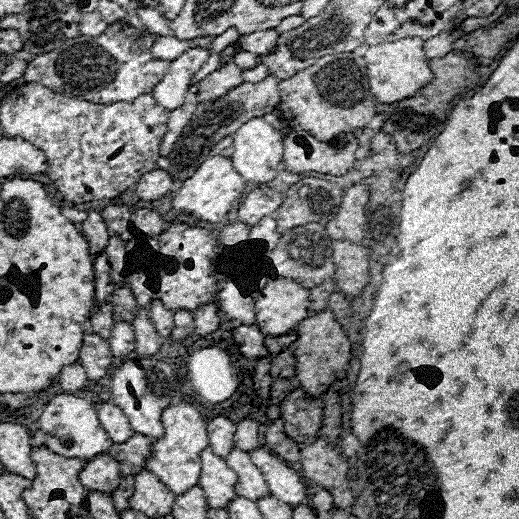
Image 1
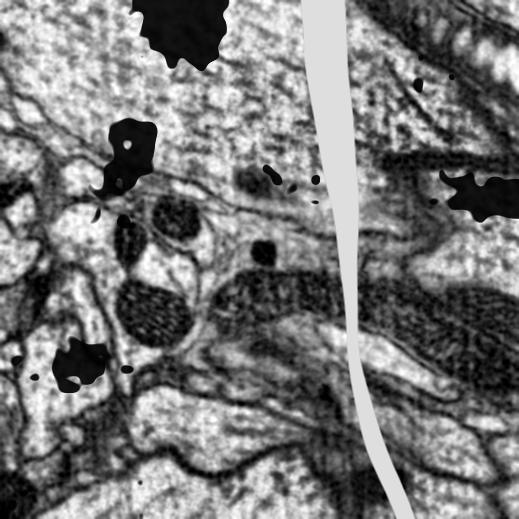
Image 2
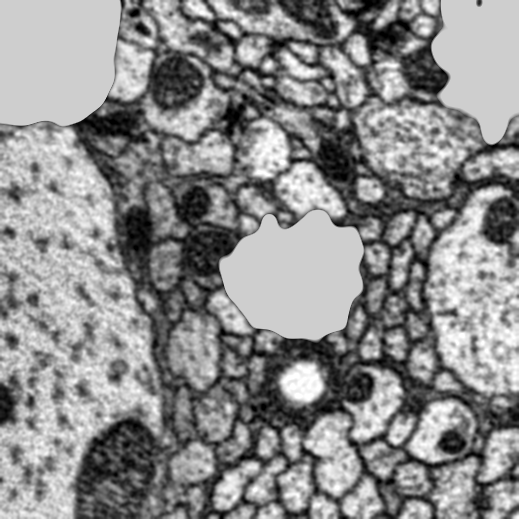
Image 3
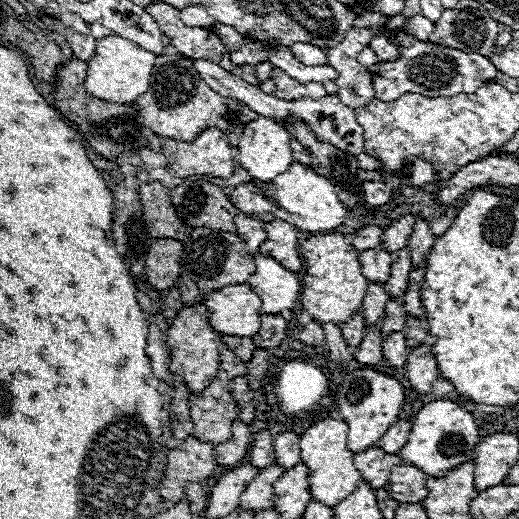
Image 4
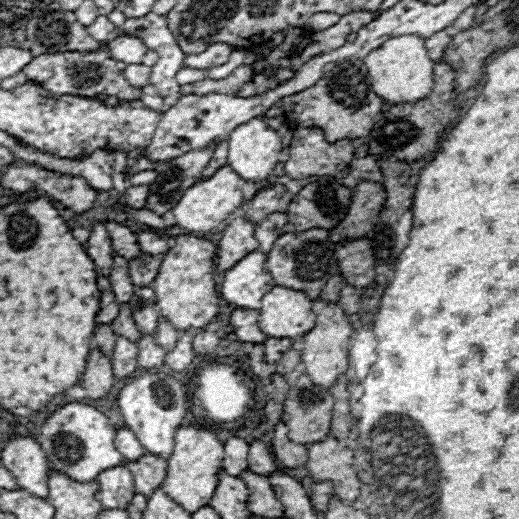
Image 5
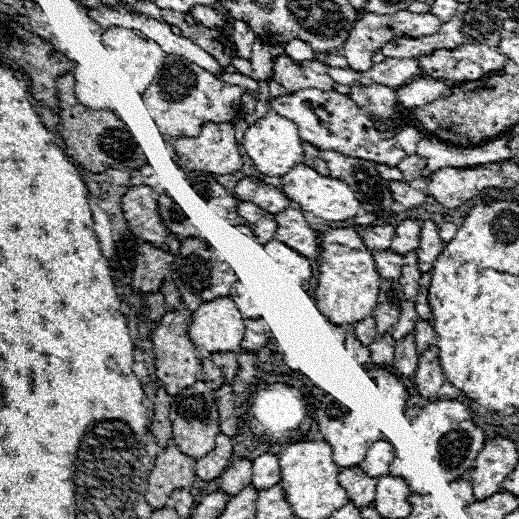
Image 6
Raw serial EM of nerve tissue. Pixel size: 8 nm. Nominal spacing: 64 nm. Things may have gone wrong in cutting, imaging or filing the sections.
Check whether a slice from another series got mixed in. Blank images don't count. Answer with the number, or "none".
2

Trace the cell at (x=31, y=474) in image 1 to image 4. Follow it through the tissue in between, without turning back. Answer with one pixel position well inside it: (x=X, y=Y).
(x=495, y=456)

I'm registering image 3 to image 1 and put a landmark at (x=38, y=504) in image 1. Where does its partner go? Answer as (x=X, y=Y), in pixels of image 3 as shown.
(x=480, y=504)

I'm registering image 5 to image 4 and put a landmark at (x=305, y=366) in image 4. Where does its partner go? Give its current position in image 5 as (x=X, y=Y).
(x=213, y=366)

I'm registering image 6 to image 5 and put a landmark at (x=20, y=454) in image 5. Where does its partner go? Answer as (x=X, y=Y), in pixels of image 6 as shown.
(x=504, y=450)

